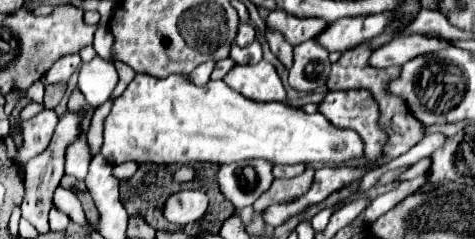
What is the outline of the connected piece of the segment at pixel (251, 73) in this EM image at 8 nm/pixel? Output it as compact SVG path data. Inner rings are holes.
M265 60L247 66L235 66L225 76L225 84L255 102L285 102L287 94L273 64Z

